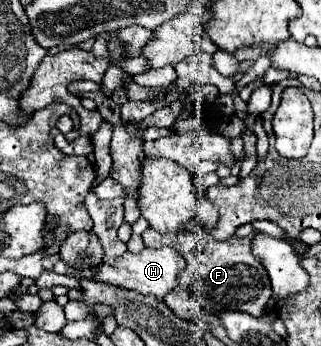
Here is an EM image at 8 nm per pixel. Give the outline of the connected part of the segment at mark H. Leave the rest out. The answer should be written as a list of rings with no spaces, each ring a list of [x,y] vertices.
[[[143,248],[139,254],[131,254],[131,252],[125,252],[121,258],[115,260],[113,266],[105,264],[105,262],[99,262],[99,264],[89,264],[85,258],[75,262],[75,264],[69,264],[73,270],[77,272],[83,272],[83,270],[95,270],[95,276],[91,276],[91,280],[95,282],[107,282],[107,284],[113,284],[113,286],[123,286],[123,288],[133,288],[137,292],[143,292],[143,294],[153,294],[157,296],[157,300],[163,300],[163,296],[167,292],[171,292],[175,286],[177,286],[177,274],[179,270],[183,270],[185,266],[185,260],[179,256],[179,252],[175,252],[173,248]]]

